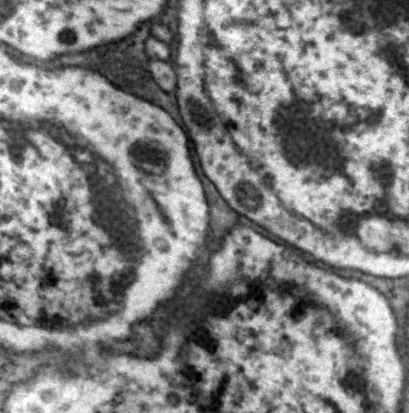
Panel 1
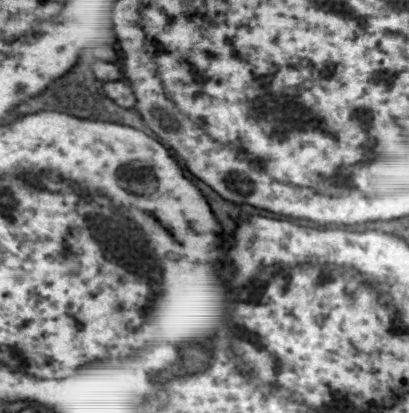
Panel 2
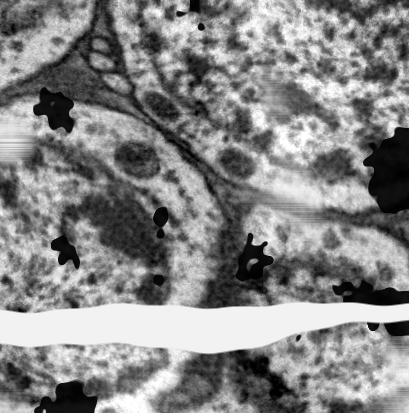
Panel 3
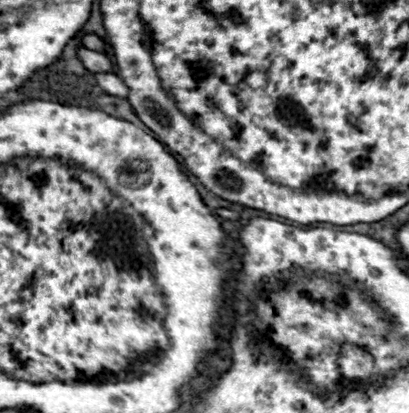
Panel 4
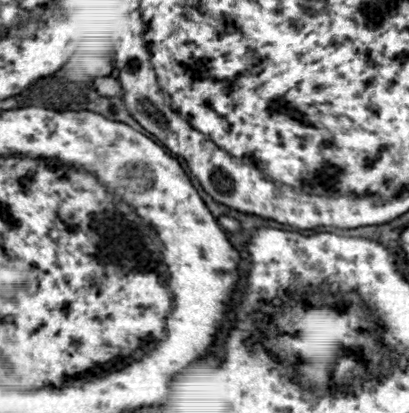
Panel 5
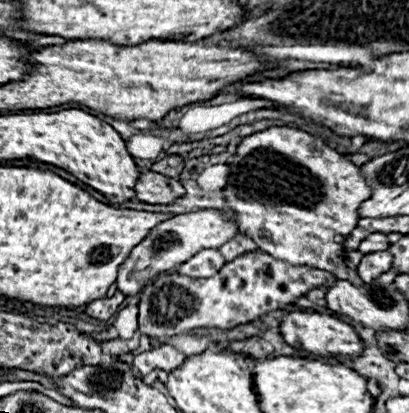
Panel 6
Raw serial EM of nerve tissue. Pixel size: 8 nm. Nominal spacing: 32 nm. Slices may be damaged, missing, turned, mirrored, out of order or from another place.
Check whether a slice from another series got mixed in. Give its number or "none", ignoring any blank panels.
6

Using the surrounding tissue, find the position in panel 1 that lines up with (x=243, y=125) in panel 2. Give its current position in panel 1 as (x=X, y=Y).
(x=267, y=141)

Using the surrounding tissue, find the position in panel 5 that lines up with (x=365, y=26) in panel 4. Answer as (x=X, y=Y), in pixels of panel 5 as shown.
(x=366, y=33)

